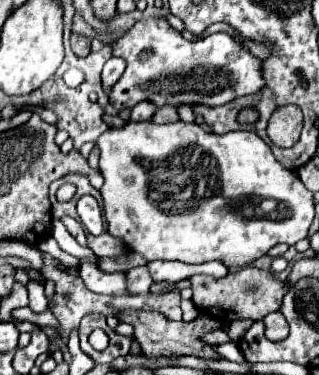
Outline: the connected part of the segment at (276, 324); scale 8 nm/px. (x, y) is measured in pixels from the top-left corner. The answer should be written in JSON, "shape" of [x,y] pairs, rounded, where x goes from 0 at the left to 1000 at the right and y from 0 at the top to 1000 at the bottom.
{"shape":[[[859,832],[859,837],[840,837],[828,848],[828,864],[834,864],[834,896],[859,912],[871,907],[890,907],[903,896],[903,859],[890,853],[884,832]]]}

